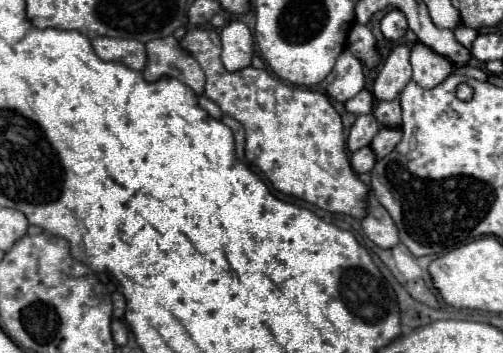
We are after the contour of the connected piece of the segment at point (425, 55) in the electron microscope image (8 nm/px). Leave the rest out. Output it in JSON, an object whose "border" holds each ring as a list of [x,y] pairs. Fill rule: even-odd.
{"border":[[[411,36],[411,40],[413,40],[413,50],[411,50],[411,66],[413,66],[413,80],[421,86],[421,88],[435,88],[435,86],[439,86],[449,74],[451,74],[451,70],[453,70],[453,66],[451,66],[451,62],[447,60],[447,58],[443,58],[443,56],[439,56],[439,54],[435,54],[429,46],[425,46],[425,44],[421,44],[419,40],[415,40],[413,36]]]}

